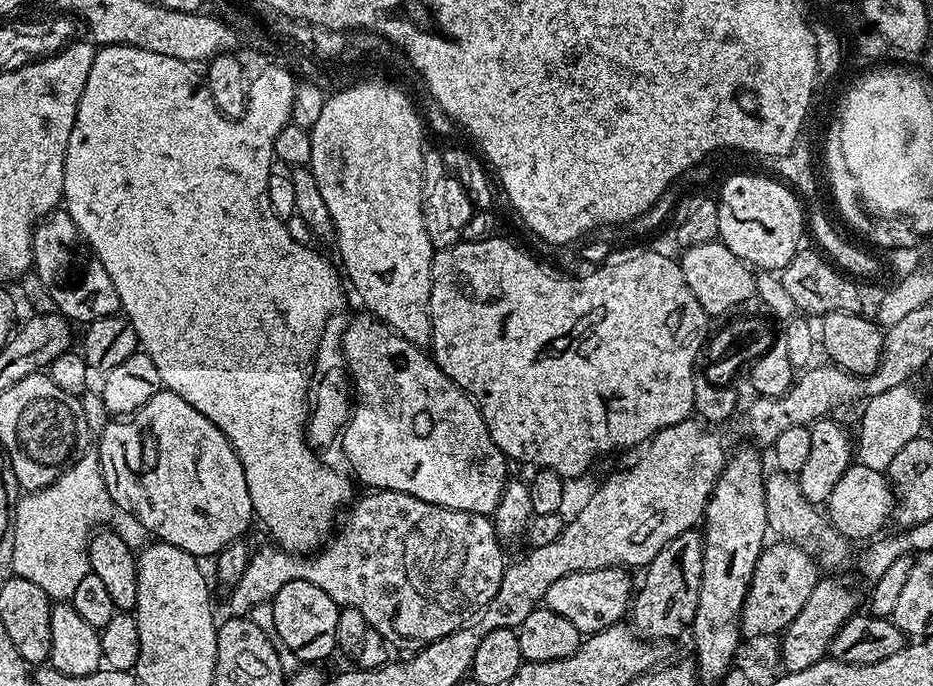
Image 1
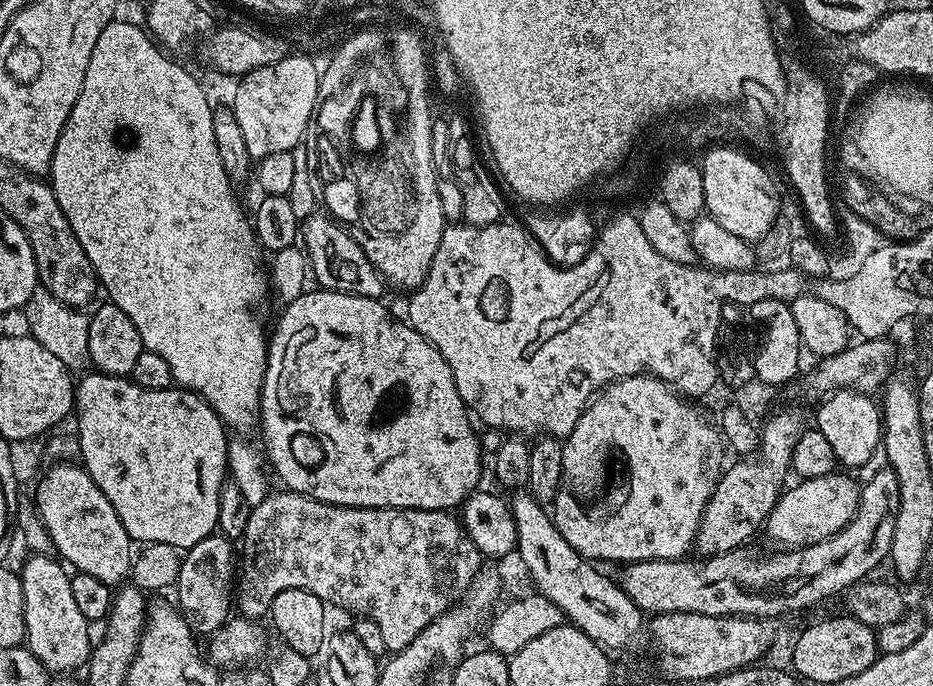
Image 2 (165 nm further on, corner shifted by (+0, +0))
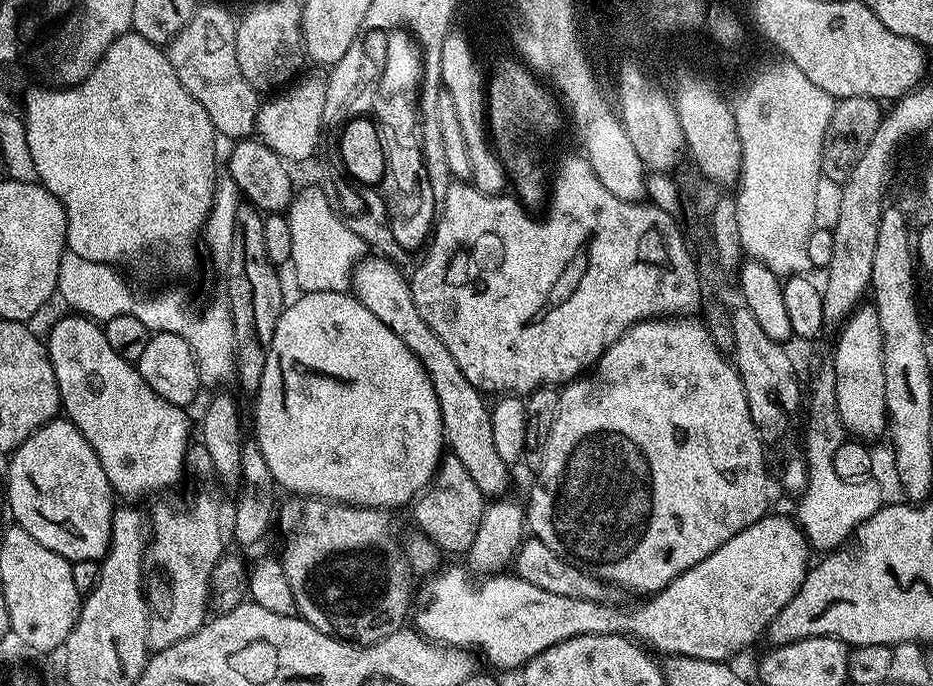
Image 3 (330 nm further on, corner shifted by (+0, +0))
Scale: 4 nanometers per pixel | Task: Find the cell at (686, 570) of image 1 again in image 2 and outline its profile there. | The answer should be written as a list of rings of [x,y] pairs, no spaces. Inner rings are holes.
[[[773,411],[763,421],[760,447],[755,455],[740,458],[733,468],[723,469],[698,526],[694,548],[701,557],[707,558],[743,548],[759,528],[761,531],[765,527],[772,507],[776,505],[785,487],[784,479],[792,472],[792,451],[794,446],[798,446],[798,438],[805,427],[806,421],[798,413]]]

